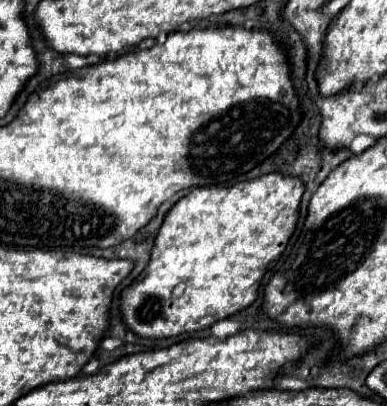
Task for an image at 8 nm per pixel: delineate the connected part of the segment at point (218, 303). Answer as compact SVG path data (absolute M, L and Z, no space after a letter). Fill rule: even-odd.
M271 172L240 181L229 188L197 188L181 198L167 214L151 254L145 278L137 278L121 292L121 314L125 324L143 338L169 338L199 332L211 324L245 310L257 300L257 290L271 262L275 262L299 220L299 204L305 182L295 176Z

